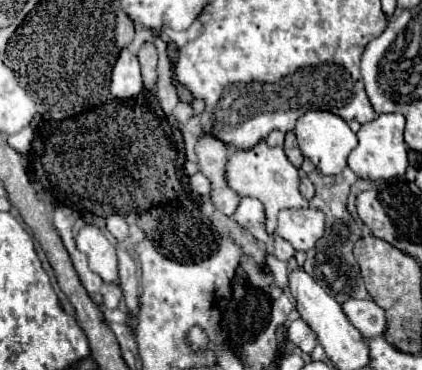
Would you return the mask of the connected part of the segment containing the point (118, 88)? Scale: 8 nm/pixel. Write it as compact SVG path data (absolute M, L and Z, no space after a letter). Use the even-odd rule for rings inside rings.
M124 48L114 64L112 70L112 84L110 84L114 98L132 98L142 90L142 74L140 64L134 52Z

